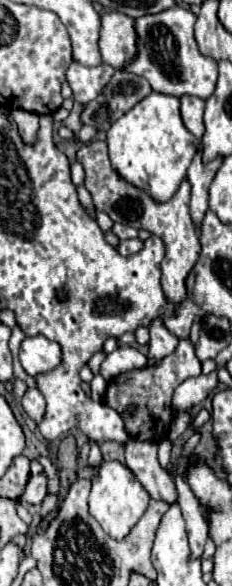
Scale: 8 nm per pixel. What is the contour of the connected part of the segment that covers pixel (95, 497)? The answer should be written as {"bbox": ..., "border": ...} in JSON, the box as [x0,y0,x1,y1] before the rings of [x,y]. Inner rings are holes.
{"bbox":[89,461,149,539],"border":[[[119,461],[103,463],[97,475],[91,479],[91,483],[93,487],[89,495],[89,513],[99,521],[105,533],[109,533],[113,539],[123,539],[145,513],[149,493],[143,489],[143,485],[135,483],[133,473]]]}

